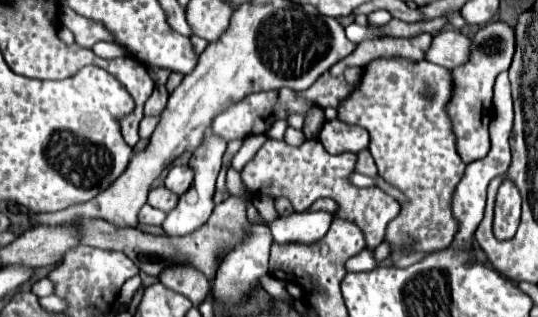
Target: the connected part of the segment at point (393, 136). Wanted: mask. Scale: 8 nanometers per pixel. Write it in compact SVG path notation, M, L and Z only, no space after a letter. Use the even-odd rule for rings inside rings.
M381 57L381 59L373 59L371 63L367 63L365 71L363 71L363 77L359 81L359 85L355 87L355 91L351 91L351 95L347 99L343 99L343 103L339 105L337 109L337 119L343 121L343 123L349 123L349 125L359 125L359 127L365 127L369 131L369 147L371 147L371 155L375 159L375 165L377 165L377 175L387 181L389 185L397 187L405 197L407 197L407 203L401 205L401 211L395 219L389 221L387 229L385 229L385 243L391 247L391 255L407 255L409 251L411 253L433 253L433 251L439 251L439 249L445 249L451 241L453 241L453 235L457 231L457 221L453 219L451 215L451 195L453 195L453 189L457 187L463 171L465 171L465 165L463 161L459 159L459 153L455 151L455 135L451 135L451 125L449 125L449 119L445 117L445 111L443 107L447 105L447 99L451 95L451 73L439 65L433 65L433 63L427 63L427 61L409 61L409 59L403 59L403 57Z

